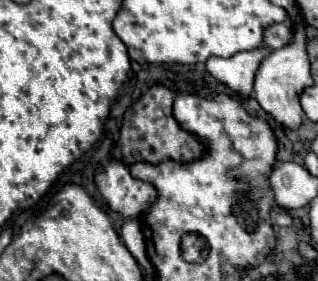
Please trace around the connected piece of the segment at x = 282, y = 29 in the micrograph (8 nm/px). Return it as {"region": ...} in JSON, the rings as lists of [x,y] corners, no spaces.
{"region":[[[289,21],[287,23],[275,23],[265,27],[265,45],[269,45],[271,49],[279,49],[283,45],[287,45],[291,41],[291,27]]]}

